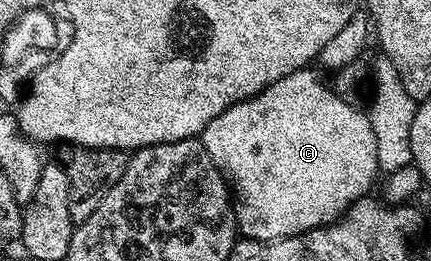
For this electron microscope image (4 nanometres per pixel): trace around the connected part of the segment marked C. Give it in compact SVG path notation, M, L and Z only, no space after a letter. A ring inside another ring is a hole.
M303 69L292 73L288 77L280 77L280 81L268 85L265 91L261 91L258 95L253 95L250 99L245 99L228 109L224 109L224 113L220 113L220 117L208 121L208 125L202 130L200 138L204 149L208 149L208 157L212 157L212 161L218 166L218 170L225 177L232 192L234 217L241 234L247 239L258 239L260 243L276 242L277 239L304 234L305 231L328 226L330 223L336 222L345 215L355 201L371 190L369 187L373 185L374 178L380 175L376 151L376 134L373 133L369 114L347 101L342 101L341 97L334 92L331 84L326 79L325 81L322 80L314 72L314 69Z

